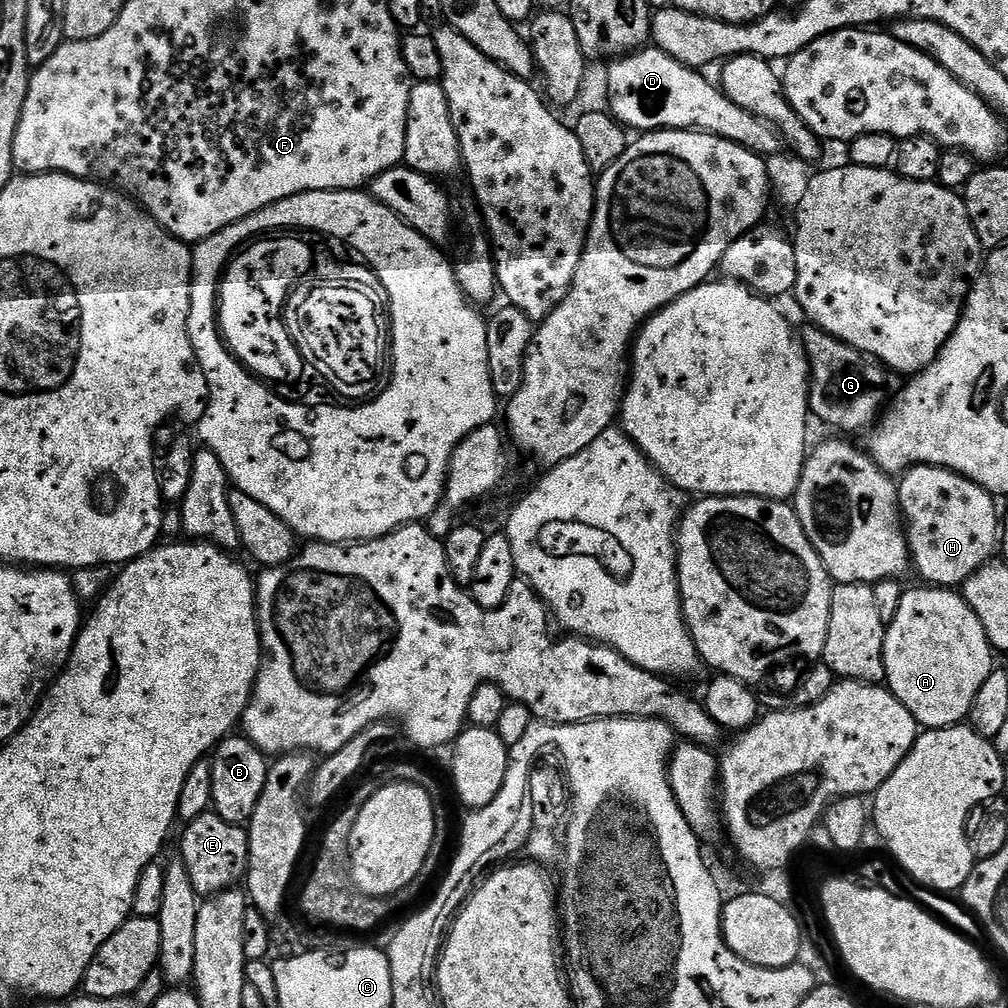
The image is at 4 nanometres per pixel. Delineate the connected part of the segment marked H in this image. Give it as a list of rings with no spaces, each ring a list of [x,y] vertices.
[[[920,464],[903,473],[898,491],[902,519],[906,525],[910,564],[914,572],[916,568],[917,574],[924,579],[921,581],[925,585],[959,589],[983,564],[993,559],[995,552],[992,551],[996,548],[996,531],[1000,528],[1000,520],[996,517],[997,501],[991,492],[948,468],[935,468],[929,464]]]

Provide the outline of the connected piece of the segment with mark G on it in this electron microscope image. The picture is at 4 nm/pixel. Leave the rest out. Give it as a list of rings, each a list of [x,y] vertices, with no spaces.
[[[808,326],[805,332],[801,331],[799,333],[800,343],[804,346],[804,353],[808,356],[808,367],[810,369],[810,383],[808,385],[808,411],[813,417],[816,416],[825,424],[828,428],[833,428],[833,433],[836,434],[848,434],[844,432],[864,432],[867,433],[872,425],[875,425],[879,421],[882,413],[885,411],[886,405],[890,400],[890,392],[888,396],[888,380],[884,375],[886,375],[885,369],[881,367],[879,363],[873,362],[869,357],[865,356],[863,352],[859,352],[856,348],[850,347],[846,342],[842,342],[838,338],[834,338],[830,334],[826,334],[820,328],[815,326]]]

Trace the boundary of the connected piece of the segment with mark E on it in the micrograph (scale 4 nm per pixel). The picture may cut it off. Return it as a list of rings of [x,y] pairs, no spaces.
[[[215,811],[203,812],[198,818],[187,821],[184,837],[180,840],[179,859],[184,861],[186,874],[190,874],[190,882],[194,886],[196,895],[201,898],[214,896],[218,892],[225,892],[245,879],[248,870],[248,833],[239,824],[231,824],[216,815]]]

